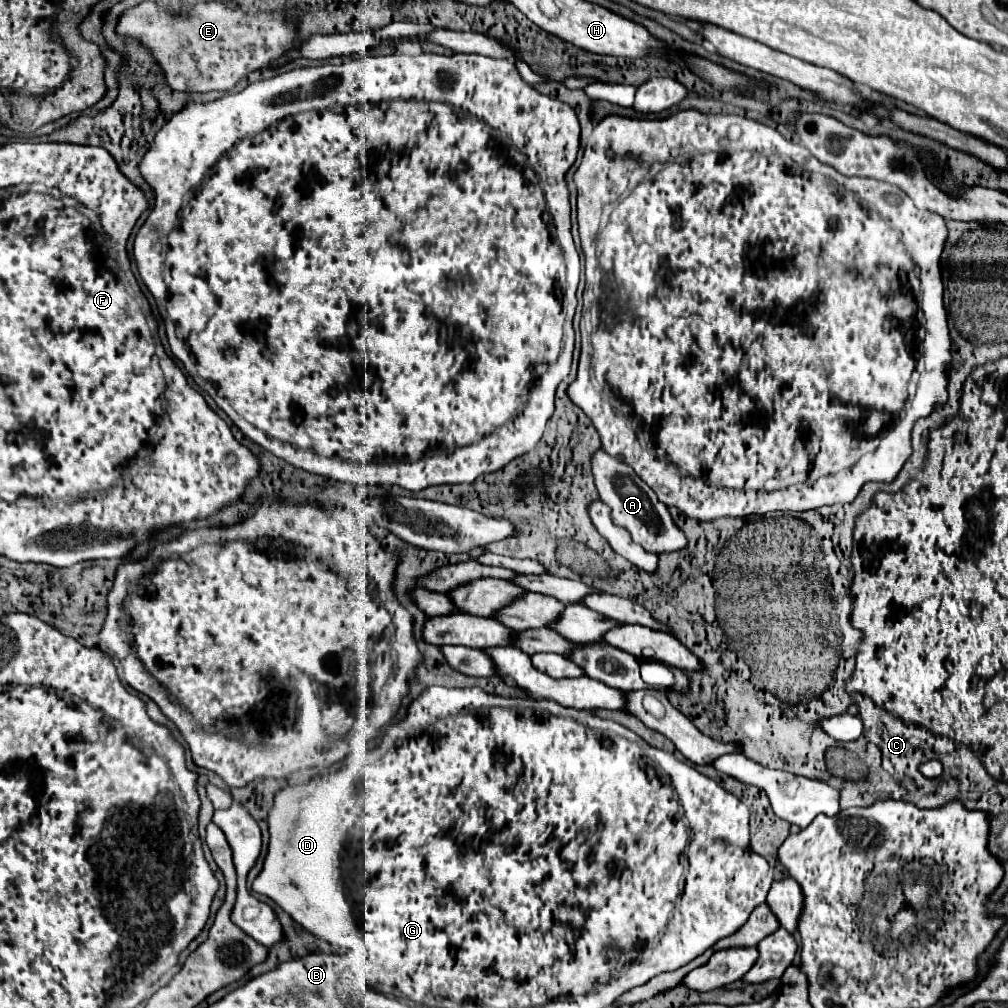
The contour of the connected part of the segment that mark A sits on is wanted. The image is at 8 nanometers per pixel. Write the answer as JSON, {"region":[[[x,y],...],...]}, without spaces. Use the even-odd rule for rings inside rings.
{"region":[[[597,451],[593,455],[593,477],[599,489],[601,501],[611,509],[613,523],[627,529],[635,543],[639,543],[649,553],[673,553],[687,547],[685,533],[675,525],[665,503],[657,499],[657,495],[637,477],[635,471],[629,469],[623,461],[607,455],[605,451]]]}

